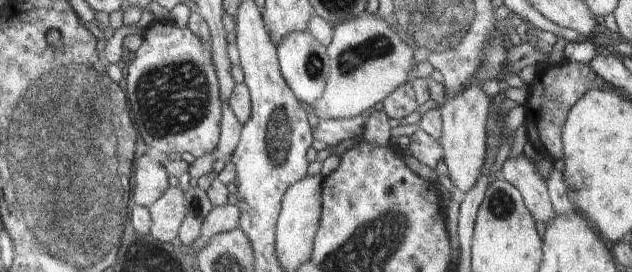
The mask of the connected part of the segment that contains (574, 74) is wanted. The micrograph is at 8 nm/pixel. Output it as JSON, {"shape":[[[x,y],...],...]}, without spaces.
{"shape":[[[563,63],[550,64],[547,68],[538,71],[528,89],[528,98],[524,103],[525,127],[527,127],[528,141],[544,157],[551,157],[554,161],[564,158],[562,142],[562,127],[569,110],[585,95],[586,91],[613,88],[599,75],[591,71],[589,64]]]}

